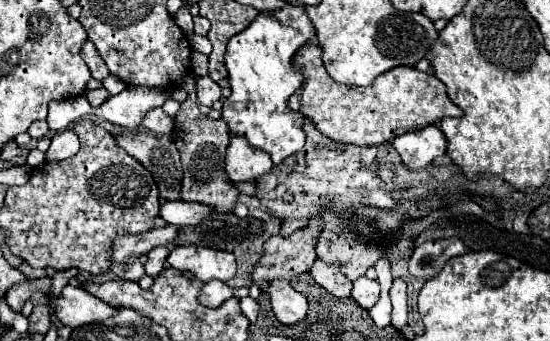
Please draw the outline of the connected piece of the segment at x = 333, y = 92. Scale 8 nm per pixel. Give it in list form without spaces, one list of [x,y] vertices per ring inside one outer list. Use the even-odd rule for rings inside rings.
[[[307,43],[295,55],[295,65],[303,69],[303,85],[289,99],[291,109],[309,117],[321,133],[339,143],[353,145],[379,145],[395,137],[439,123],[443,117],[461,117],[463,111],[447,97],[445,85],[433,75],[415,67],[393,67],[379,75],[369,87],[349,87],[335,83],[321,61],[319,45]]]

